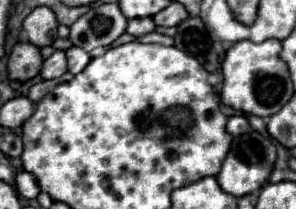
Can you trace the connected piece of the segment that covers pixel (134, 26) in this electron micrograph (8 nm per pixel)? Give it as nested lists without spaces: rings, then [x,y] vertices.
[[[145,17],[145,19],[131,19],[129,25],[127,25],[127,33],[131,33],[133,37],[141,37],[141,35],[147,35],[155,31],[155,23],[151,17]]]

